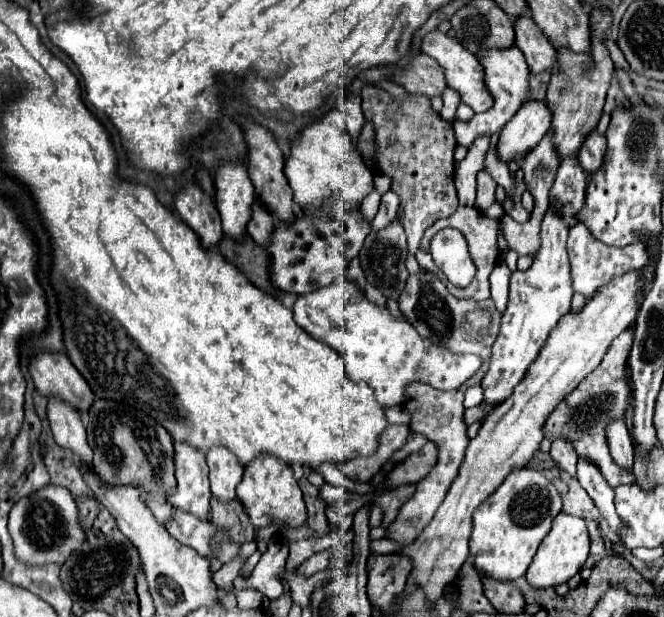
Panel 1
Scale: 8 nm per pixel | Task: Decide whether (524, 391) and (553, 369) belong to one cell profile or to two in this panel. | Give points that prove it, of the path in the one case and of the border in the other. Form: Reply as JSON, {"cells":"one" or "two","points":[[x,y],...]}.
{"cells":"one","points":[[538,382]]}

